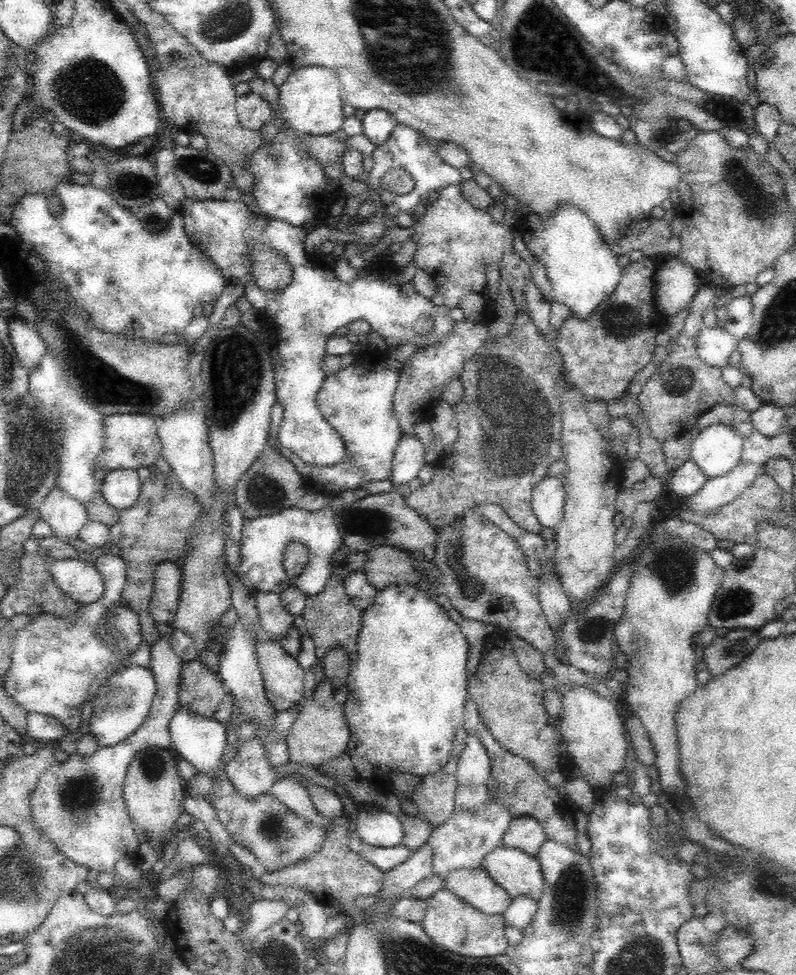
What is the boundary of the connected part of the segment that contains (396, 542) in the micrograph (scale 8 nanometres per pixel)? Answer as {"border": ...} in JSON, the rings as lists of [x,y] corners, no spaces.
{"border":[[[397,487],[389,492],[369,494],[347,506],[332,507],[332,511],[343,545],[352,551],[366,553],[385,545],[420,556],[427,549],[434,549],[438,541],[438,530],[428,523],[426,517],[408,506],[407,497],[400,494]]]}

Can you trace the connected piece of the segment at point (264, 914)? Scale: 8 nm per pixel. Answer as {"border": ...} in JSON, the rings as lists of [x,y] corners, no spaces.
{"border":[[[260,898],[253,902],[248,911],[248,921],[239,934],[240,942],[249,946],[250,942],[258,936],[259,932],[274,926],[280,920],[286,918],[291,906],[291,901],[268,900]]]}

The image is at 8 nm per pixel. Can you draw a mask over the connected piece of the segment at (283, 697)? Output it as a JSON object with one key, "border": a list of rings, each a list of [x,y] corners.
{"border":[[[267,637],[258,640],[256,653],[270,704],[276,711],[298,704],[304,696],[305,670],[297,658],[287,653],[280,642]]]}

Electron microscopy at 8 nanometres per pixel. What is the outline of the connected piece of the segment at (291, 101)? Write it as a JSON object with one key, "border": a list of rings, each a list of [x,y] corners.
{"border":[[[320,66],[296,68],[279,86],[279,100],[275,110],[300,135],[331,135],[342,128],[345,119],[341,93],[341,84],[332,70]]]}

